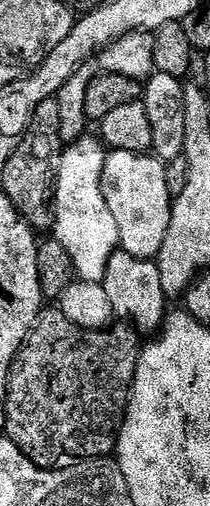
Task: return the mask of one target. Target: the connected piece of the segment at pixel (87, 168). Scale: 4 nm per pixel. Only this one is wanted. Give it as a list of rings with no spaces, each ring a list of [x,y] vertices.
[[[86,134],[65,151],[56,160],[52,236],[68,250],[77,279],[89,280],[92,276],[90,263],[98,248],[98,236],[114,232],[114,219],[102,197],[102,167],[106,161],[107,149],[101,139],[94,137],[93,140],[90,134]]]

